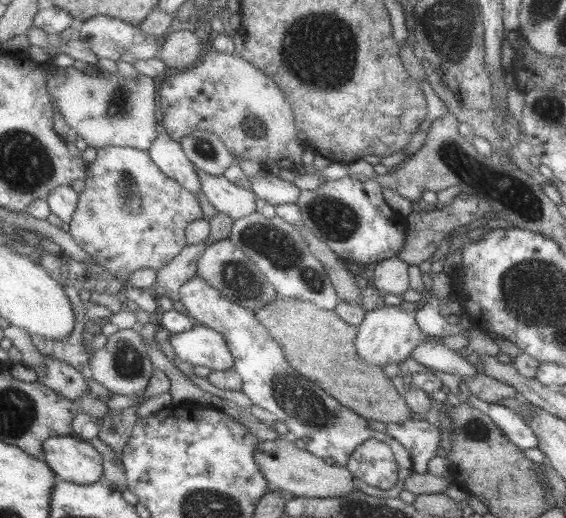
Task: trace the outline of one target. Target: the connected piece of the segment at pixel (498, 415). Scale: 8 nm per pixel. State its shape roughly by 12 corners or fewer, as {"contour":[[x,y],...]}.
{"contour":[[459,396],[486,414],[507,440],[522,451],[538,446],[527,423],[516,412]]}

